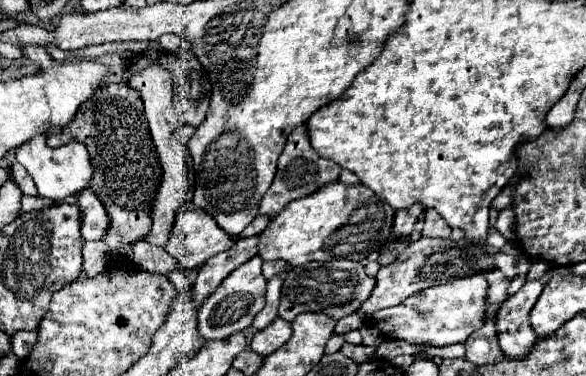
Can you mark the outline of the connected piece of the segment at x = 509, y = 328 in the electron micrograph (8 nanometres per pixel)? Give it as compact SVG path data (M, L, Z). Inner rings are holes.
M555 266L537 280L527 280L523 288L505 300L497 312L497 336L507 358L523 360L535 346L535 334L529 330L529 310L535 306L545 282L549 282L563 268Z

